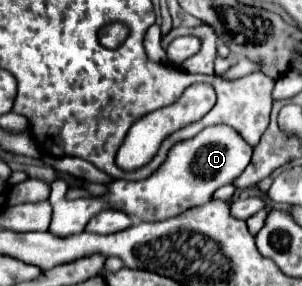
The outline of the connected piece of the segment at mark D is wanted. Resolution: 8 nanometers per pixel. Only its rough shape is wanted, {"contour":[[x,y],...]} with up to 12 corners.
{"contour":[[226,124],[176,142],[146,180],[110,180],[68,200],[51,183],[50,232],[70,236],[104,210],[160,222],[210,202],[252,146]]}

